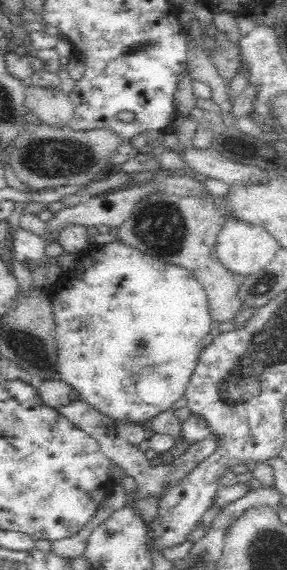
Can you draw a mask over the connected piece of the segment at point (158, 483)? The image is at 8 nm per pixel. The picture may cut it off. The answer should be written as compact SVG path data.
M71 401L69 404L54 407L54 409L63 415L69 422L78 426L82 431L85 431L92 439L95 439L100 445L100 450L112 461L114 467L120 467L125 470L126 475L132 476L137 484L135 492L137 492L136 499L143 499L143 497L157 497L165 485L175 485L185 475L188 474L199 462L209 457L219 446L220 436L211 433L205 440L201 442L188 444L188 448L178 459L175 459L171 464L159 463L159 465L151 466L149 460L143 451L139 450L137 446L131 445L128 441L123 440L115 429L115 420L102 415L96 409L93 409L87 403L81 401Z

